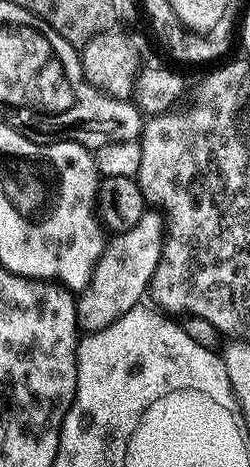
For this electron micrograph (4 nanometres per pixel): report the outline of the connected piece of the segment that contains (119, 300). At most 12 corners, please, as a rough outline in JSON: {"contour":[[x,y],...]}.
{"contour":[[149,208],[114,233],[76,295],[77,325],[110,326],[146,297],[165,225]]}

